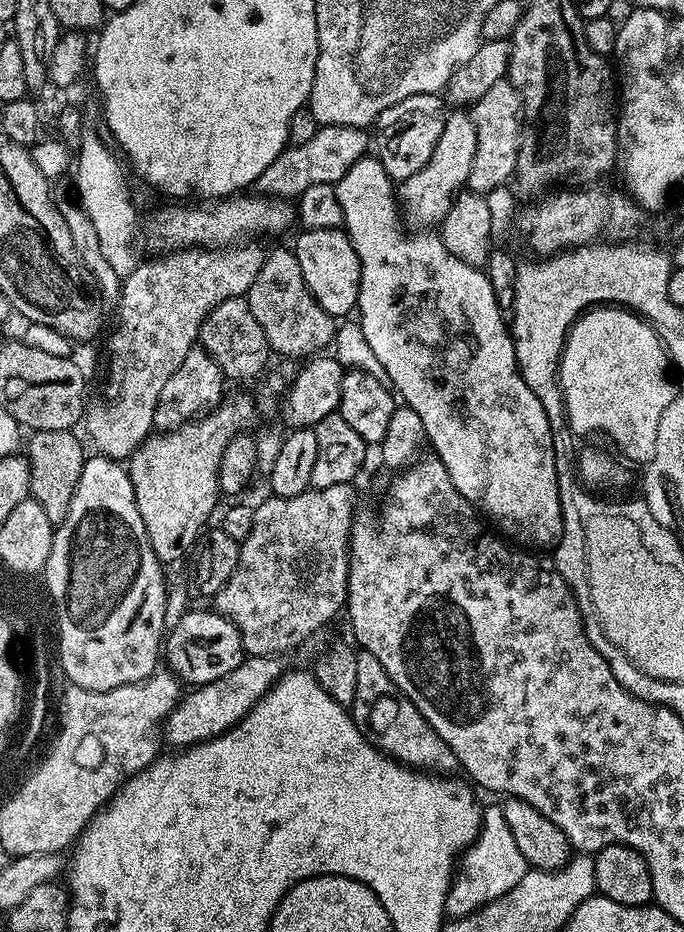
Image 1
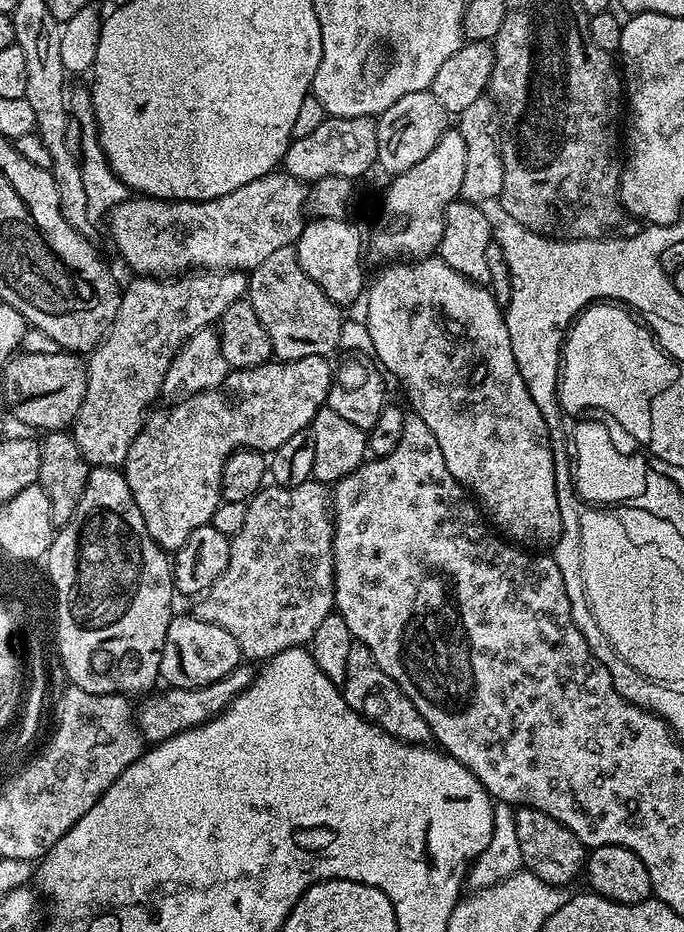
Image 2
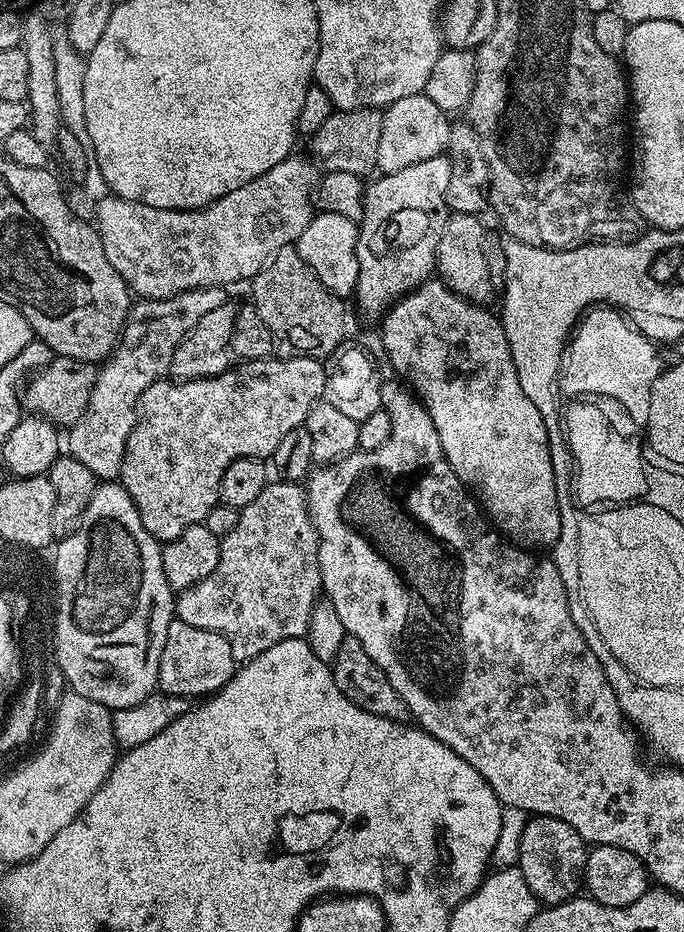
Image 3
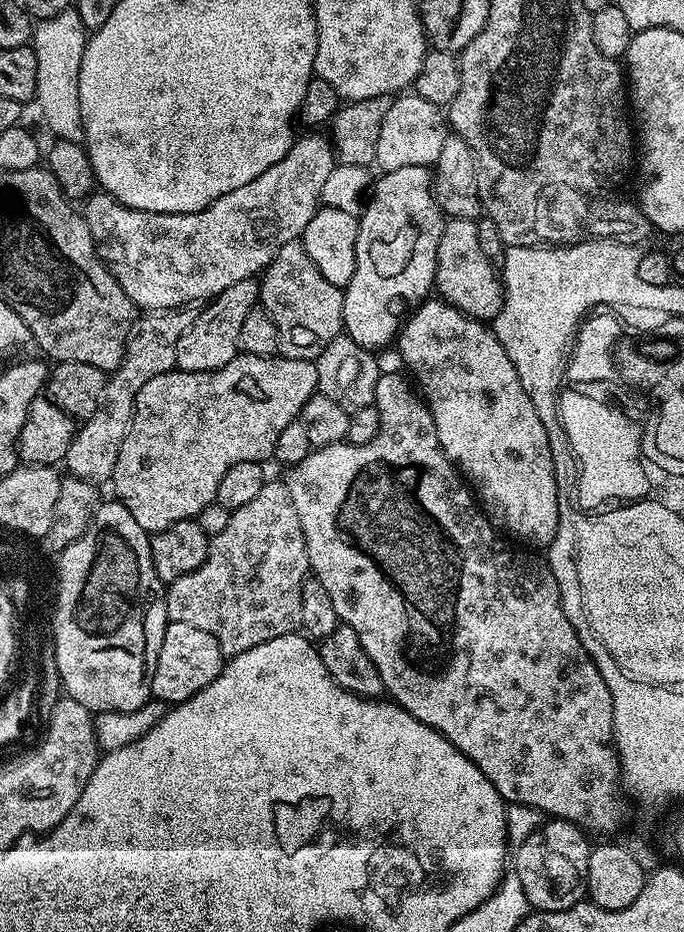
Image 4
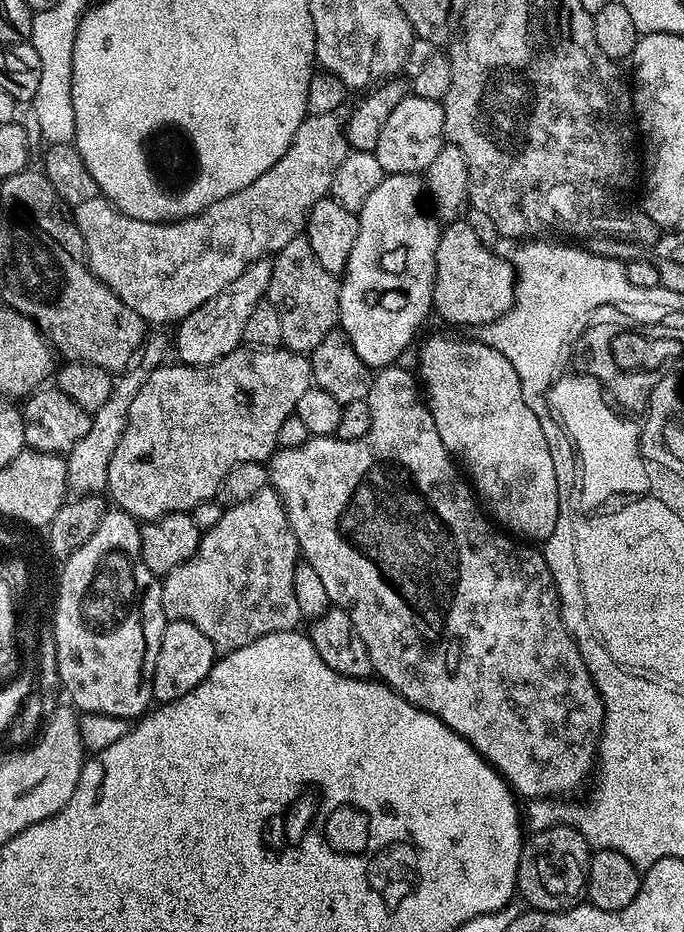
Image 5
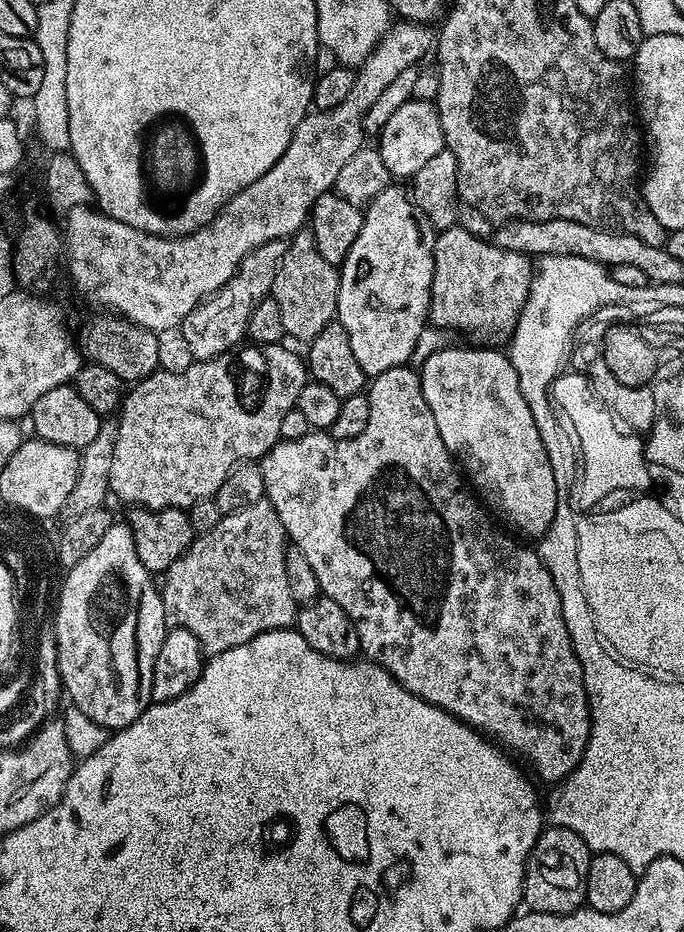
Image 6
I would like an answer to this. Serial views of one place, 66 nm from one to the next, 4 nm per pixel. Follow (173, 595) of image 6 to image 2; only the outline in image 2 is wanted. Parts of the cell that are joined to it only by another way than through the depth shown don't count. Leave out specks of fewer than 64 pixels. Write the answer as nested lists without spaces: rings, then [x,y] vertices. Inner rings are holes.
[[[314,479],[293,488],[265,486],[248,501],[242,530],[230,538],[230,562],[226,562],[226,570],[195,601],[194,608],[199,620],[222,626],[222,630],[234,637],[245,661],[263,662],[287,648],[307,645],[323,619],[333,615],[336,591],[332,565],[333,517],[329,504],[329,489]]]

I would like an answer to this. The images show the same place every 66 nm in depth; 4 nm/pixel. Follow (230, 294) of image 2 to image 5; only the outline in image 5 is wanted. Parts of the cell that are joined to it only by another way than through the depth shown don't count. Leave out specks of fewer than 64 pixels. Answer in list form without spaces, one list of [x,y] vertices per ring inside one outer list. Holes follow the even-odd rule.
[[[149,335],[138,356],[140,368],[136,368],[137,366],[129,367],[113,383],[112,393],[110,398],[106,400],[106,403],[98,411],[91,413],[92,425],[90,430],[82,438],[82,442],[78,442],[66,454],[68,486],[73,493],[100,494],[107,489],[108,475],[110,474],[110,458],[114,458],[114,450],[118,450],[118,442],[122,438],[122,430],[126,430],[126,422],[130,414],[130,402],[134,402],[134,394],[138,394],[138,390],[142,390],[148,373],[161,367],[169,359],[168,352],[170,356],[169,337],[167,340],[164,336]]]

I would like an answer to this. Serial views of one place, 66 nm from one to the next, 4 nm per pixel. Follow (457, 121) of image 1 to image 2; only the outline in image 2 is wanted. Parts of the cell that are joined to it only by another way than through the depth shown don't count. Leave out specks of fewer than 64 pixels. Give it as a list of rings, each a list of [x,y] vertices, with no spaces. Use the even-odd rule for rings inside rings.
[[[452,126],[422,162],[387,181],[388,189],[380,200],[380,213],[372,228],[373,236],[366,240],[371,255],[373,252],[384,260],[380,262],[408,262],[433,255],[442,242],[444,212],[460,195],[462,174],[466,174],[466,144],[459,127]]]

